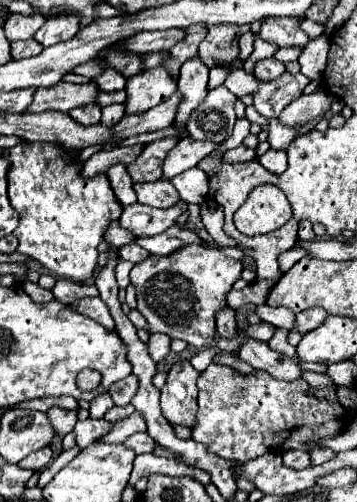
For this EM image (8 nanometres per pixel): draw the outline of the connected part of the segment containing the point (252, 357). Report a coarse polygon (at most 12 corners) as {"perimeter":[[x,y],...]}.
{"perimeter":[[244,340],[238,354],[278,380],[298,380],[302,368],[258,340]]}

